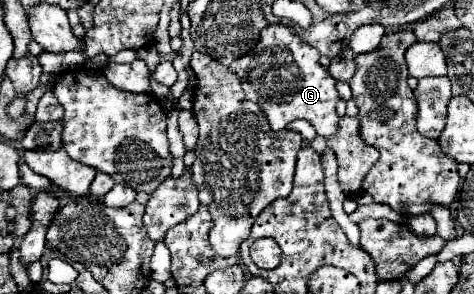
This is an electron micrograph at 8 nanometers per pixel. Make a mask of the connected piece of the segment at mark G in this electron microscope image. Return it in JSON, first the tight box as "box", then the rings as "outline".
{"box":[229,24,339,136],"outline":[[[281,24],[263,28],[257,46],[243,58],[237,58],[229,68],[239,76],[247,100],[261,106],[275,132],[285,130],[287,124],[297,118],[309,120],[319,136],[331,136],[337,130],[339,116],[335,104],[339,102],[339,96],[335,80],[319,64],[319,52],[303,42],[293,28]]]}

